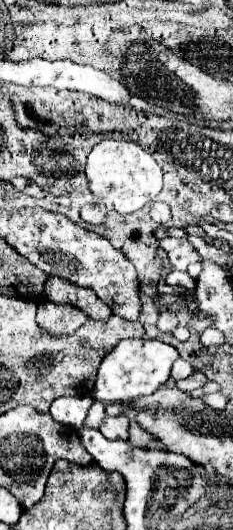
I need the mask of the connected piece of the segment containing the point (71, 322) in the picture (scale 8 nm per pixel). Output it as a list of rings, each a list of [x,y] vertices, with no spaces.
[[[50,301],[38,303],[36,321],[44,331],[48,331],[54,337],[62,337],[62,335],[76,331],[86,319],[88,317],[72,305],[58,305],[58,303],[50,303]]]

